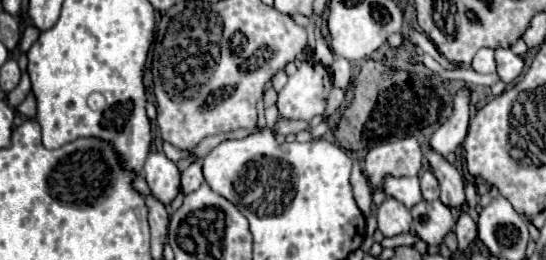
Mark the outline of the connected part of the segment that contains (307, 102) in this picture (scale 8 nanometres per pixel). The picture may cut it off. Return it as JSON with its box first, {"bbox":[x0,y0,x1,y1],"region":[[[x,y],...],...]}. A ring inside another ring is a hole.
{"bbox":[279,62,331,122],"region":[[[299,62],[297,72],[289,76],[285,88],[279,92],[279,114],[283,118],[309,122],[325,110],[329,90],[331,76],[323,64]]]}

